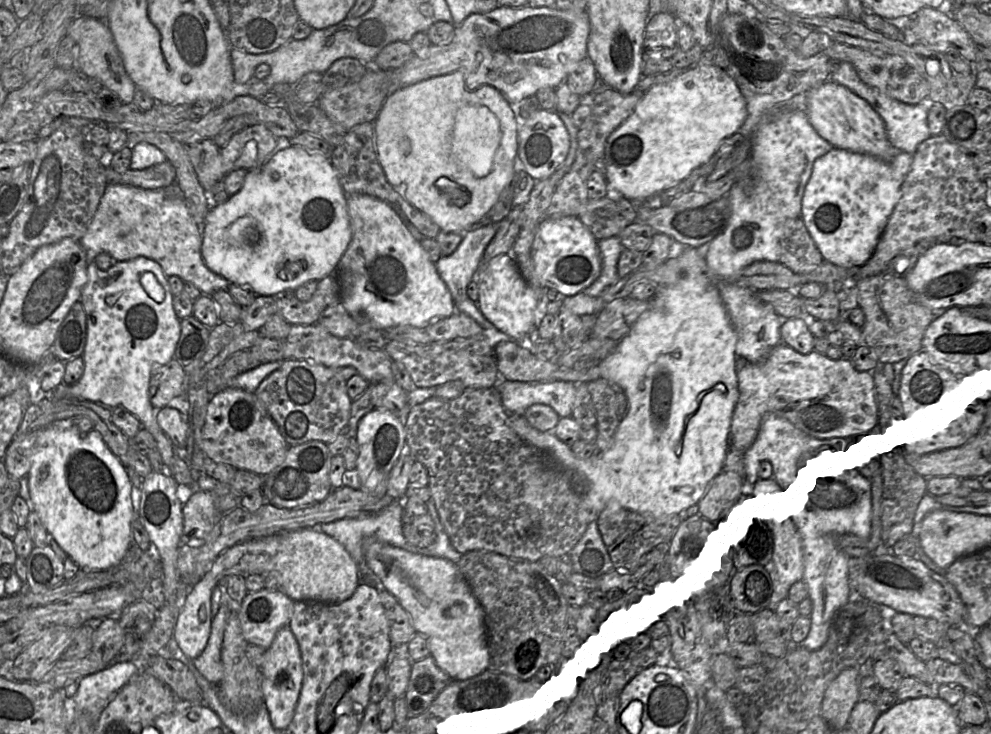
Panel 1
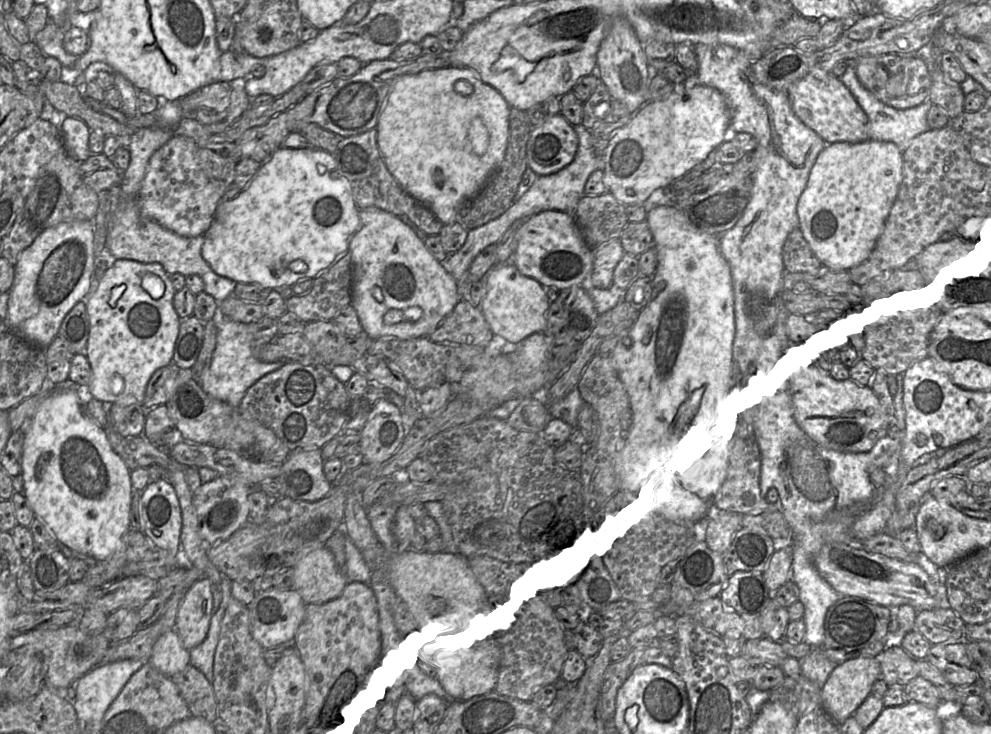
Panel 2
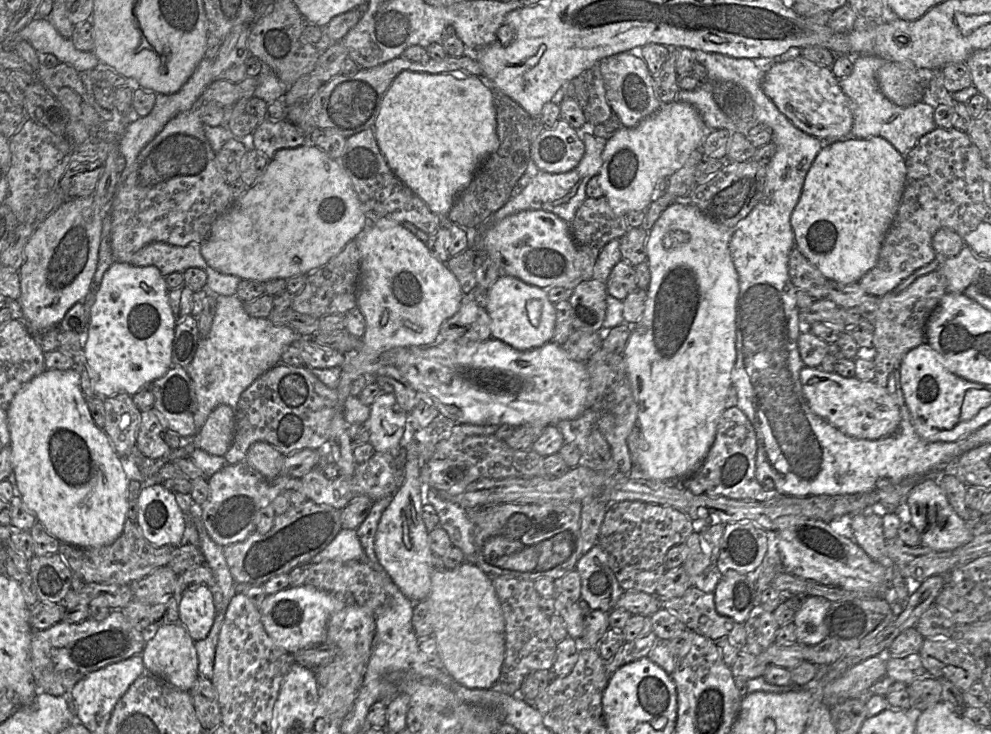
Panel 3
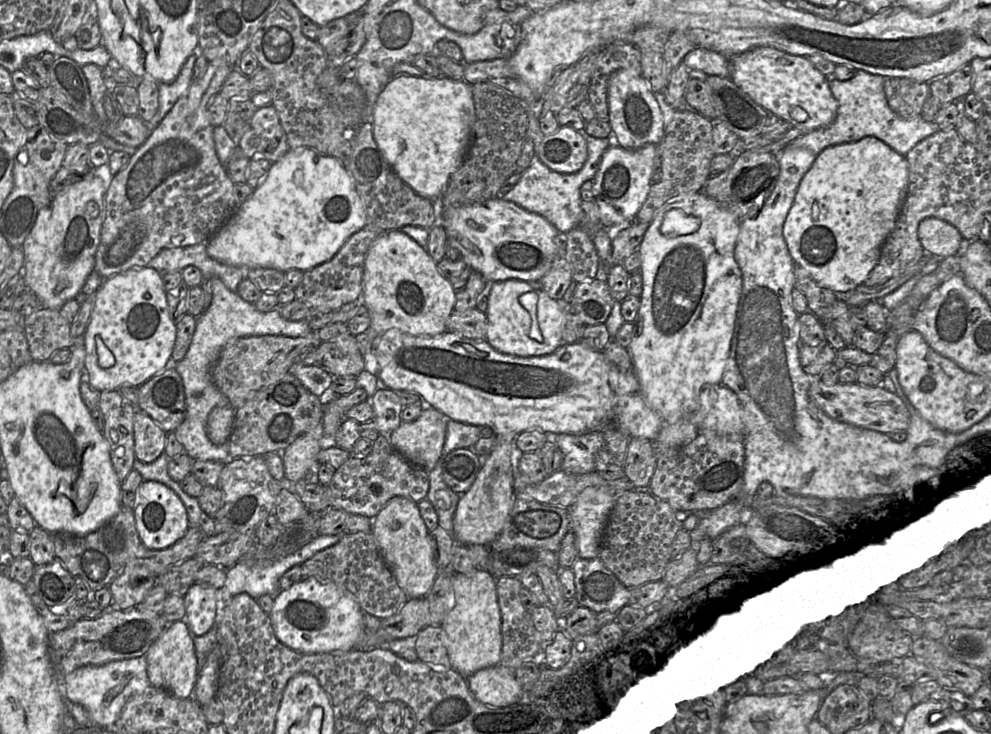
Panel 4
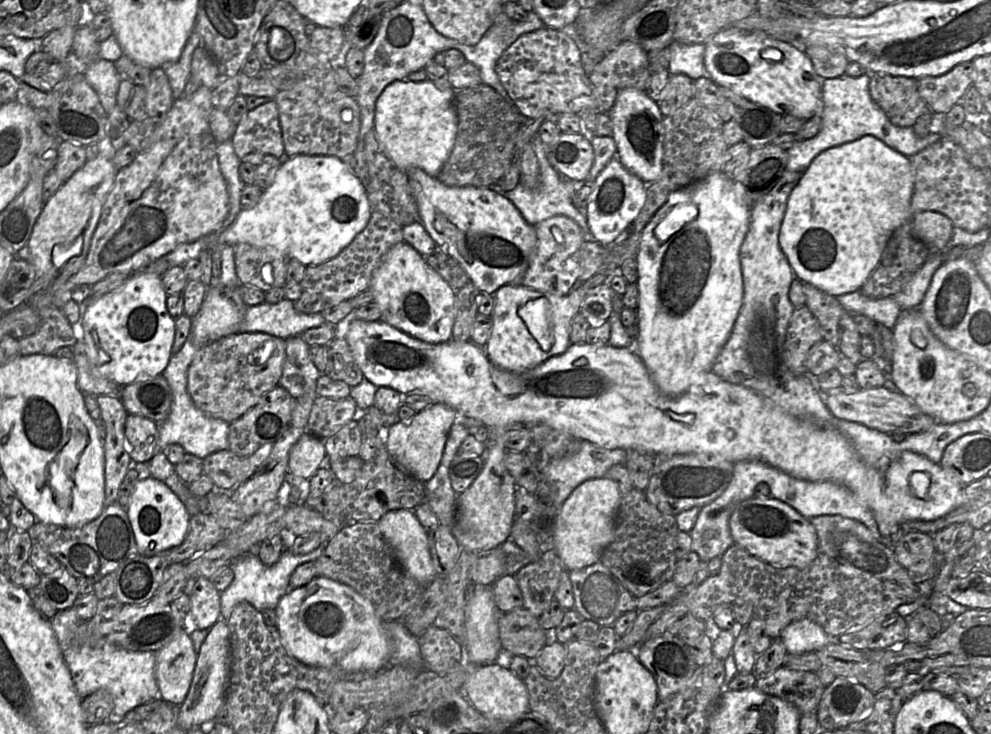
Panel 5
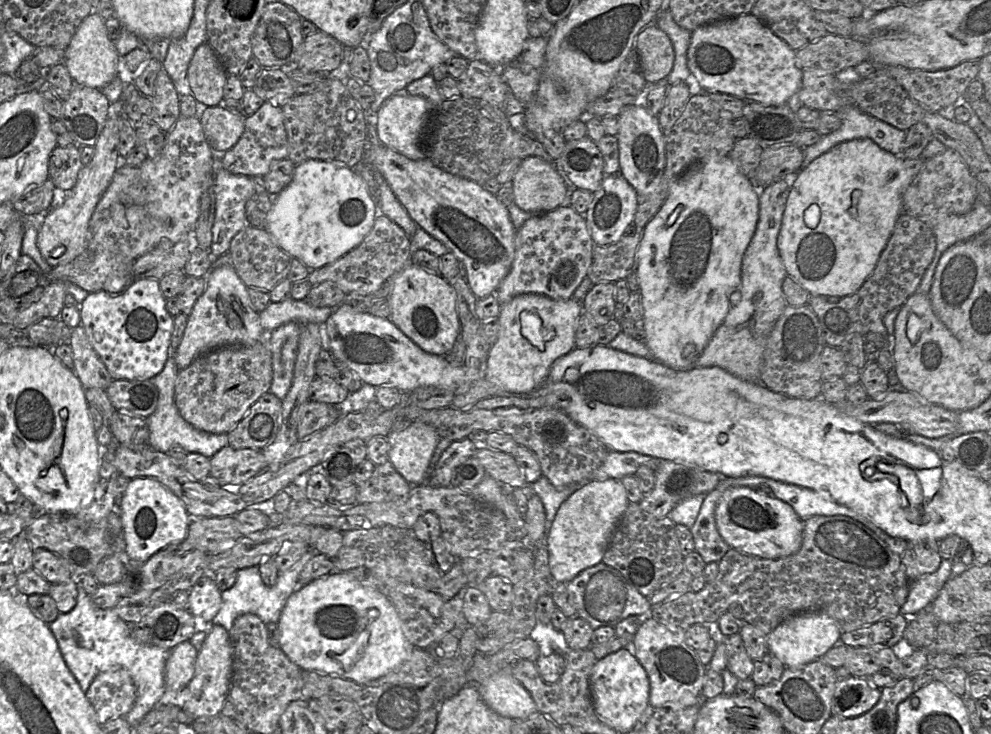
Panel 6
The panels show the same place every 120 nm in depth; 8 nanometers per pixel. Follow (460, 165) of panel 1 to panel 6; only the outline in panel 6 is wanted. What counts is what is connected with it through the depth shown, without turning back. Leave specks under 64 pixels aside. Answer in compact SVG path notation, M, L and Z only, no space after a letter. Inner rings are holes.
M406 91L393 94L377 112L376 130L380 142L412 160L426 157L421 142L434 109L422 96L409 95Z

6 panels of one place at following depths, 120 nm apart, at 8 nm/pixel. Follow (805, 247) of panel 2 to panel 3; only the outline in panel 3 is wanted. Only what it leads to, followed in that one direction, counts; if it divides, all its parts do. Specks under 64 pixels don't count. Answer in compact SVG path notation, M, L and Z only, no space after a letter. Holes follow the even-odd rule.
M794 246L789 256L789 275L797 289L804 290L814 300L828 298L828 280L823 274Z

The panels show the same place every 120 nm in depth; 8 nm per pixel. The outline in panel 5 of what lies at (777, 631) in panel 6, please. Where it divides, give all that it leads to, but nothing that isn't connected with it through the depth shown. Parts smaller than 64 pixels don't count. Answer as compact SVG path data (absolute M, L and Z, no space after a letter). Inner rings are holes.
M809 619L792 622L777 639L782 640L788 655L816 652L833 641L819 624Z

